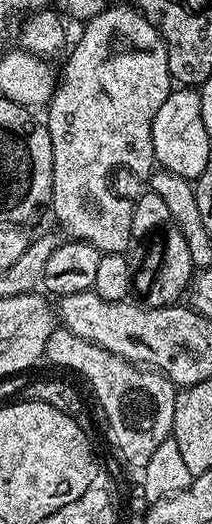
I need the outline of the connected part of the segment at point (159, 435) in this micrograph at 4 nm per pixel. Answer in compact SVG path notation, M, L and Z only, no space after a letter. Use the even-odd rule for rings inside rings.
M64 326L54 327L51 338L47 338L44 359L50 360L57 368L78 372L89 383L109 423L109 444L123 463L144 470L151 454L165 439L172 437L178 389L162 372L132 364L130 360L103 350L87 338L79 338L79 334L71 334L71 330Z

